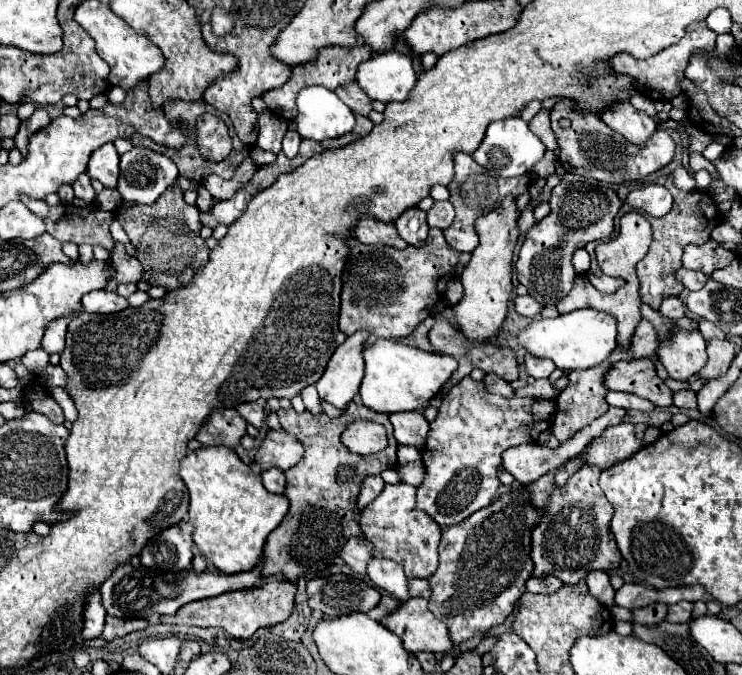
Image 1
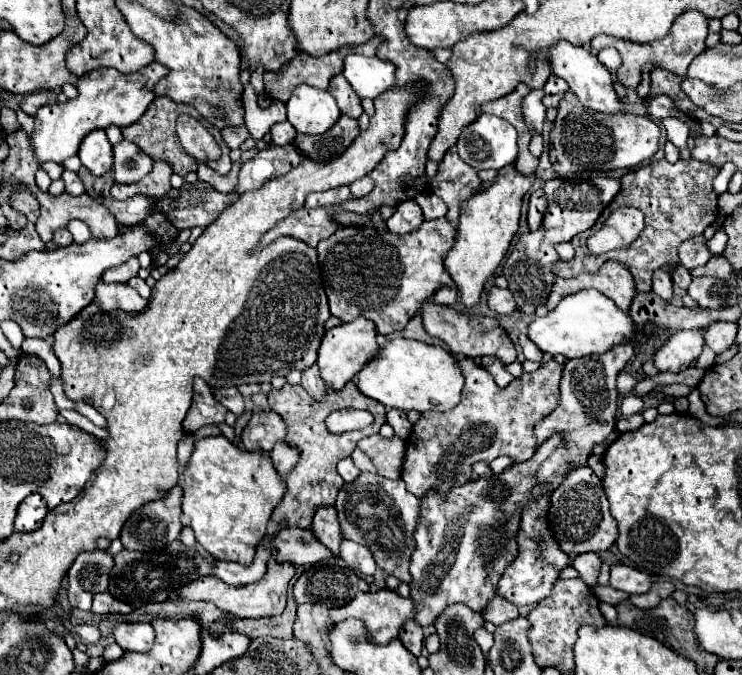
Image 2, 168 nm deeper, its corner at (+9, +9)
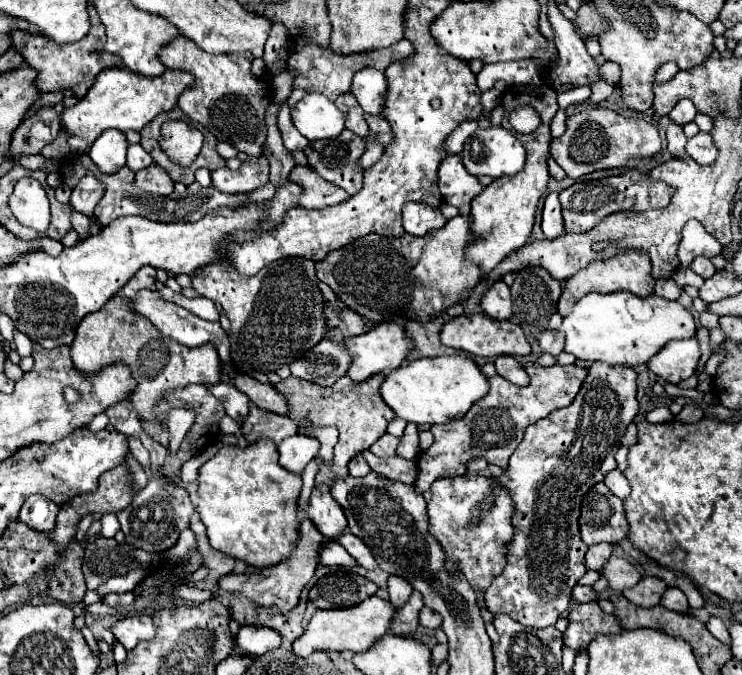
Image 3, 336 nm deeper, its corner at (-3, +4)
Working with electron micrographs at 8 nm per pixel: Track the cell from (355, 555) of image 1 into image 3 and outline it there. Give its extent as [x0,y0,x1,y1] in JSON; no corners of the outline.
[308,486,346,538]

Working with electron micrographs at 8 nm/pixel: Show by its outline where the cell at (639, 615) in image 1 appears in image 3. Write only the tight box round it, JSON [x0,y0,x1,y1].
[572,584,598,602]

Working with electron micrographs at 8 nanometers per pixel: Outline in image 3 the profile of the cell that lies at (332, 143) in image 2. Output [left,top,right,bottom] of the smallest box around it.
[304,130,366,194]

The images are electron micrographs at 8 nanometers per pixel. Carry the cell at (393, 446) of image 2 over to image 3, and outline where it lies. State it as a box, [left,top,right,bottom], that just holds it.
[370,434,398,458]

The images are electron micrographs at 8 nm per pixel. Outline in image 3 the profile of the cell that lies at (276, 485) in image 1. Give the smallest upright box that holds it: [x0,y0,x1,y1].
[278,434,320,474]

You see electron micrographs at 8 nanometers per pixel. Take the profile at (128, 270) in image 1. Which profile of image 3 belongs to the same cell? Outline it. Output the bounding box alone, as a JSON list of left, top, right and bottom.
[120,266,156,298]

